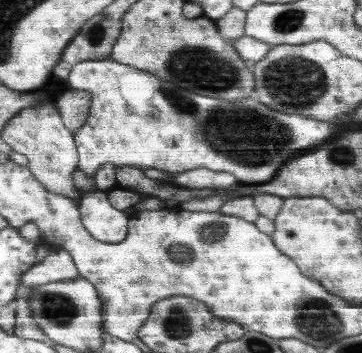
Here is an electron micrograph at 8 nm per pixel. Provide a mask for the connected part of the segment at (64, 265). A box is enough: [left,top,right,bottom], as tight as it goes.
[20,250,79,292]

